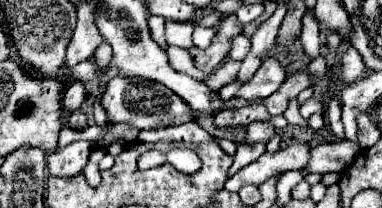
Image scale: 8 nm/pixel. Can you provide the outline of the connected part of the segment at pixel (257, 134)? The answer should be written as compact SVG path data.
M252 122L246 128L246 144L258 144L258 142L270 142L274 138L276 130L274 126L266 124L266 122Z

